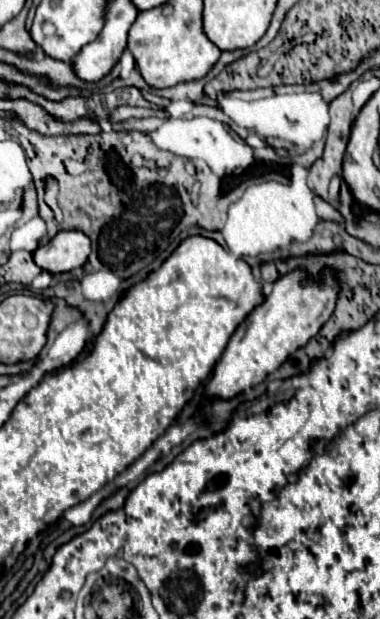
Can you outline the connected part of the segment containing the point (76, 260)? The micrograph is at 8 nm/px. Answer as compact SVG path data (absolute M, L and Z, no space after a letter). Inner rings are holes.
M62 230L56 234L56 238L50 240L48 246L40 246L34 252L34 262L50 274L62 274L84 266L88 254L90 242L86 234L80 234L76 230Z

